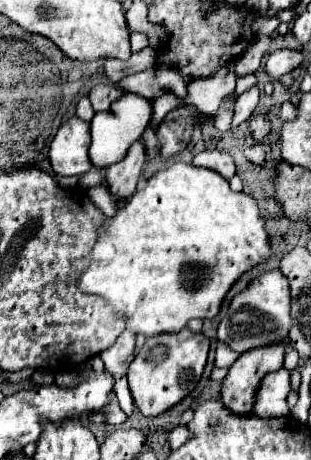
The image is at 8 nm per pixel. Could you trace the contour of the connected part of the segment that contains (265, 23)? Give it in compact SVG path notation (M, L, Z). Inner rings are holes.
M258 17L252 25L252 31L257 35L271 35L274 30L280 24L280 20L277 17L264 18Z

